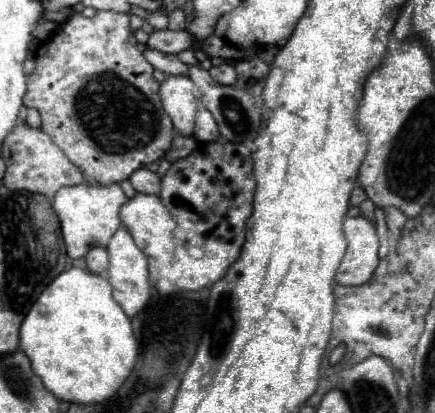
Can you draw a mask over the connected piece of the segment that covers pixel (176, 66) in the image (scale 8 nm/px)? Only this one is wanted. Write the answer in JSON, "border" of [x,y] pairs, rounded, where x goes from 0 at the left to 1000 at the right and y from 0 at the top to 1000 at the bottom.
{"border":[[[333,121],[333,140],[343,145],[343,155],[352,155],[356,169],[370,169],[379,179],[393,179],[393,184],[430,184],[434,179],[434,160],[421,155],[407,136],[398,131],[375,131],[375,126],[361,126],[361,121]]]}

